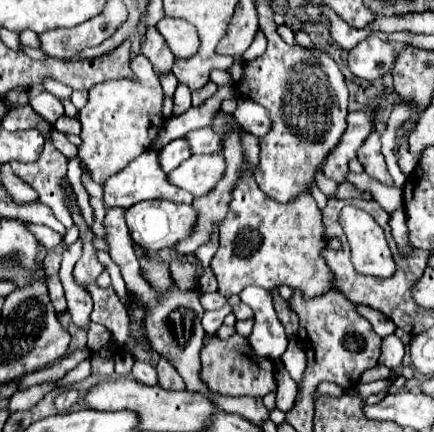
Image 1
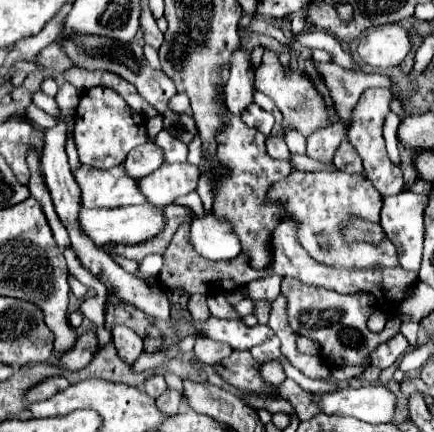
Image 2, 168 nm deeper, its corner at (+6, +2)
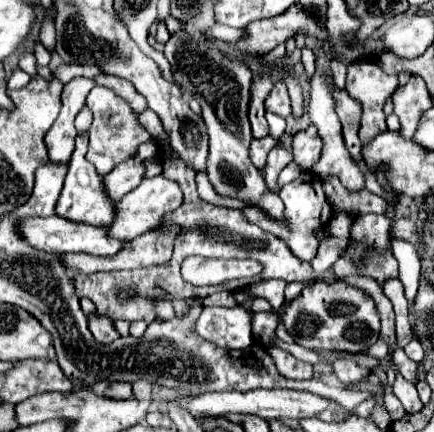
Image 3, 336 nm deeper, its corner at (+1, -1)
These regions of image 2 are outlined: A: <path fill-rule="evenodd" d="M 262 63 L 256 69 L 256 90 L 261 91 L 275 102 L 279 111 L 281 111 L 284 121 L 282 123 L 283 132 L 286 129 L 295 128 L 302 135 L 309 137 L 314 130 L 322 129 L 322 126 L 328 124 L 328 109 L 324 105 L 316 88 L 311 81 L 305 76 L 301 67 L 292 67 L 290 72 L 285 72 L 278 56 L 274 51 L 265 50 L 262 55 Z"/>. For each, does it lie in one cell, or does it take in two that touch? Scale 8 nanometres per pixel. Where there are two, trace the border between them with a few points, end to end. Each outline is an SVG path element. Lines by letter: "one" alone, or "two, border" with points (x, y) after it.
A: one

